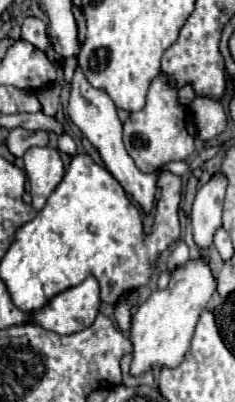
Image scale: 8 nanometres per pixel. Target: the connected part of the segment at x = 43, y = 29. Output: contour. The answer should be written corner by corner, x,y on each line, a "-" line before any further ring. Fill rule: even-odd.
35,17
25,19
21,25
21,39
39,47
39,51
43,51
43,53
47,53
47,49
49,49
47,25
41,19
35,19

